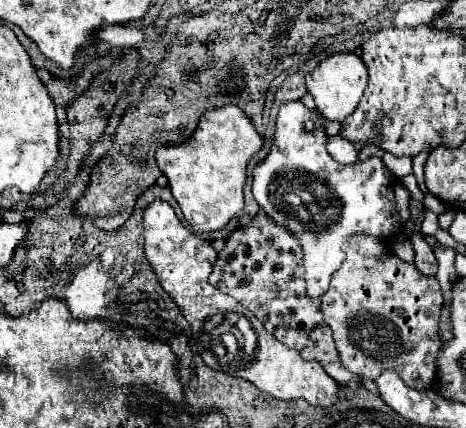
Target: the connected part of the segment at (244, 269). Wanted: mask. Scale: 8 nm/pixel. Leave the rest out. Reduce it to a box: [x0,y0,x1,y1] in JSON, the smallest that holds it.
[210,212,362,384]

